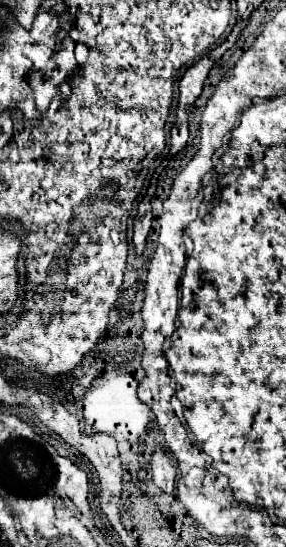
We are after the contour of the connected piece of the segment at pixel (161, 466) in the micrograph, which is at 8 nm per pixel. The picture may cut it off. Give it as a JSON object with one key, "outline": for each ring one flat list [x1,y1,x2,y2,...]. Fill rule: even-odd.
{"outline":[[157,449,151,459,153,482,164,492,172,493,176,489,177,471,172,460]]}

